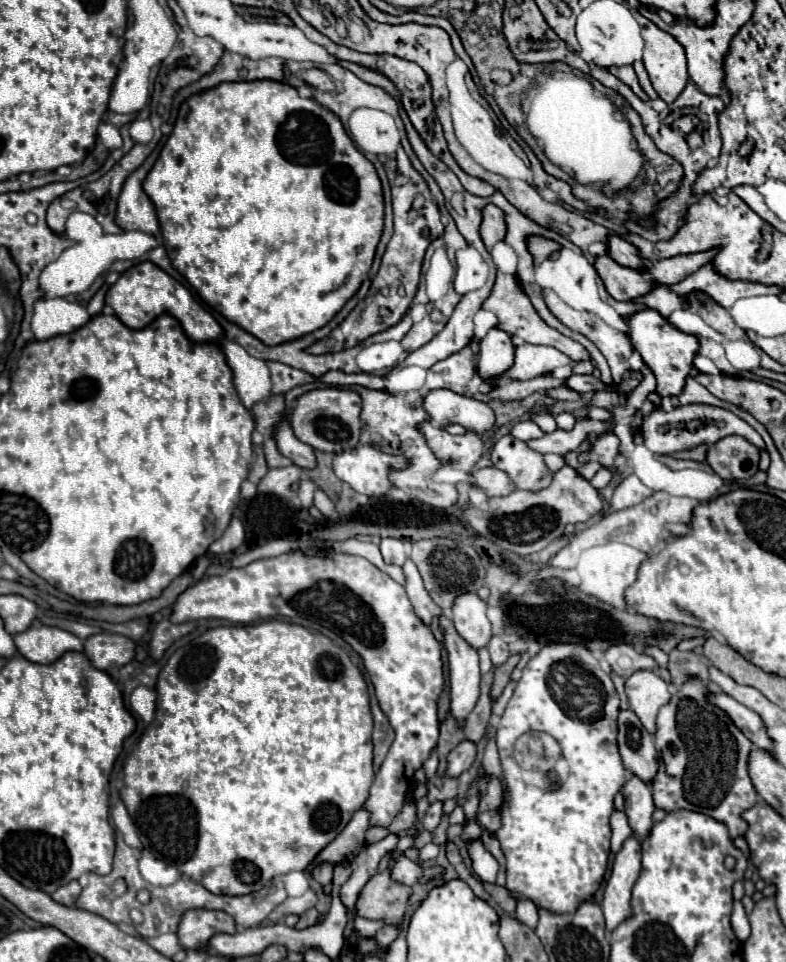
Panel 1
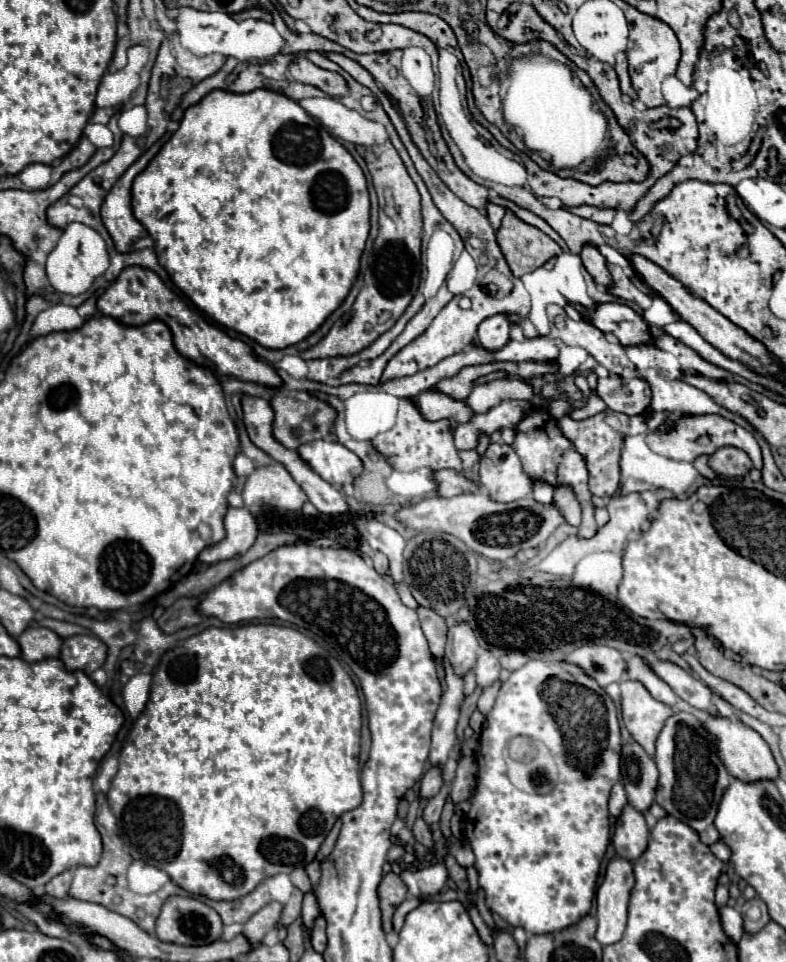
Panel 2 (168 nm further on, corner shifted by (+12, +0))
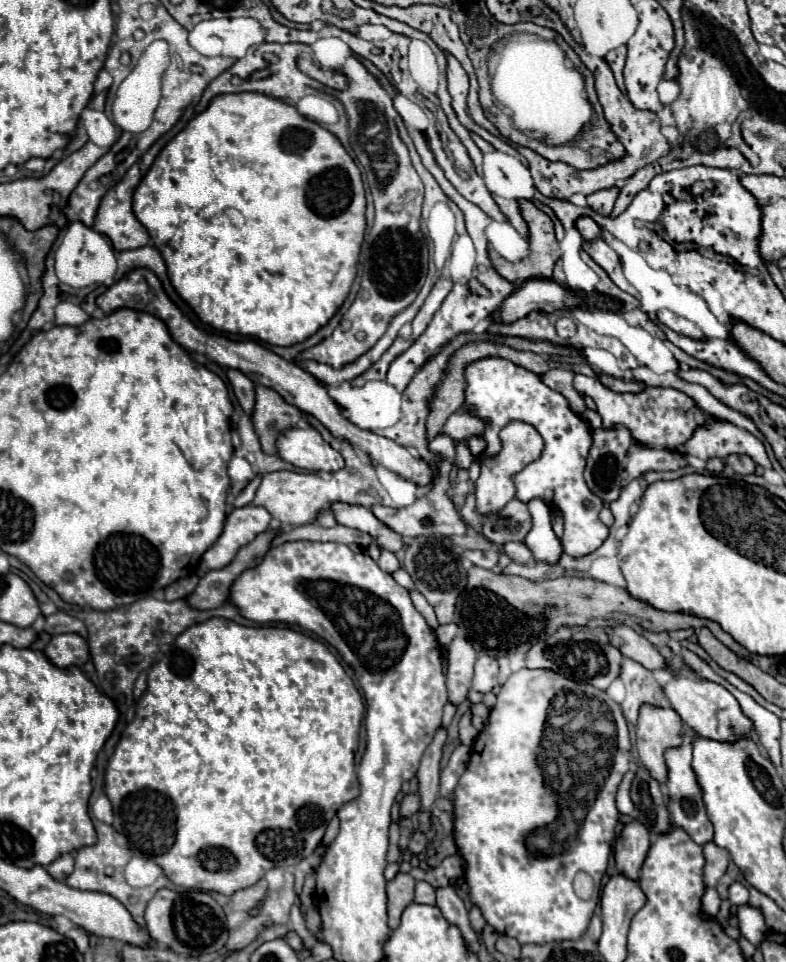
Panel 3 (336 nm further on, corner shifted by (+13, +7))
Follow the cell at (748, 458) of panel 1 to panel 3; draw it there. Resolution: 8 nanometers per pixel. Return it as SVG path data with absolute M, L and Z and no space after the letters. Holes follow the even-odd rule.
M728 455L724 461L740 475L750 475L750 473L754 473L754 467L756 467L752 463L752 459L748 459L748 455Z

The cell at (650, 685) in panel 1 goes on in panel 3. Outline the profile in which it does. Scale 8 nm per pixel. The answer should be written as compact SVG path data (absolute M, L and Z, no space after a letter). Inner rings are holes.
M640 705L636 723L636 747L640 761L648 767L650 775L664 783L666 763L664 751L684 743L684 723L674 709L656 705Z

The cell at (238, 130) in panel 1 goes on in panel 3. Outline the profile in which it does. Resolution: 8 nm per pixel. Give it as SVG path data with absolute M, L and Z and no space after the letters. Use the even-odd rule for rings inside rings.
M230 93L214 97L208 107L200 115L190 119L188 125L158 153L152 167L134 191L134 213L148 229L154 247L164 257L174 289L194 309L194 313L214 329L238 335L252 335L268 345L282 347L302 343L304 339L314 335L330 321L330 317L348 297L352 281L356 277L358 255L366 229L364 211L366 195L360 169L342 147L338 137L320 127L316 121L300 115L294 105L262 93Z

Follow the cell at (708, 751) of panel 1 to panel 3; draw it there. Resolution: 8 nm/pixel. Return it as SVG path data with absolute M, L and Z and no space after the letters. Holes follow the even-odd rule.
M686 741L678 747L670 747L664 753L666 759L666 767L668 767L668 775L666 775L666 787L668 787L668 809L672 811L672 819L678 827L682 827L698 845L706 845L708 841L712 841L714 829L712 823L706 815L706 805L702 799L702 787L696 781L696 773L692 769L692 741Z

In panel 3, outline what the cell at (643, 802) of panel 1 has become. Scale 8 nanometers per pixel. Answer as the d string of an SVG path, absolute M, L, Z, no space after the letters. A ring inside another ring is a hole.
M632 819L628 825L624 825L614 845L614 857L616 857L618 871L630 879L638 879L638 871L644 863L648 847L650 847L648 829L638 819Z

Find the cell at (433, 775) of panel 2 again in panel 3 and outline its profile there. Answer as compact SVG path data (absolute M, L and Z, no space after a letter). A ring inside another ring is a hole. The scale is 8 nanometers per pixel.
M414 791L414 793L410 793L410 795L404 797L404 801L402 801L402 805L400 805L400 815L402 815L402 817L410 817L410 815L414 815L418 809L420 809L420 795L418 795L418 791Z

